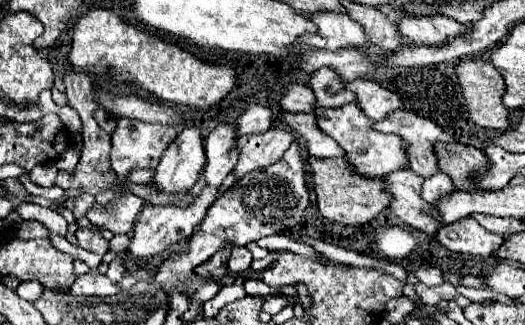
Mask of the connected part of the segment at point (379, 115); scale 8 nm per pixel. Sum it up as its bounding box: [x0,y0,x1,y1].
[345,78,403,120]

